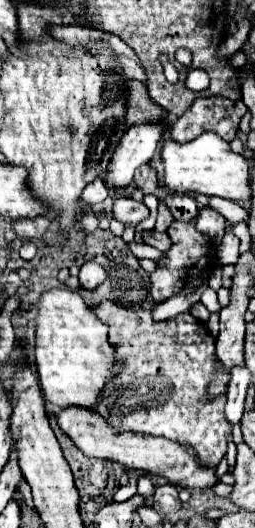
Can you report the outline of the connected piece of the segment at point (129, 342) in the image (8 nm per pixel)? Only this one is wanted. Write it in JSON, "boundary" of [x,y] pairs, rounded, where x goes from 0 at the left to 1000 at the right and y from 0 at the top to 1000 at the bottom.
{"boundary":[[[404,570],[357,589],[388,608],[427,616],[427,650],[451,665],[451,676],[475,684],[475,706],[451,710],[427,729],[396,741],[380,767],[357,771],[380,786],[396,786],[451,816],[522,816],[608,828],[647,828],[671,835],[733,839],[780,866],[780,873],[812,884],[851,884],[890,854],[890,831],[906,824],[906,801],[882,794],[882,763],[890,748],[859,748],[851,756],[820,756],[812,737],[843,710],[875,706],[875,691],[843,676],[843,642],[820,634],[796,612],[780,608],[608,608],[592,585],[561,581],[467,581],[435,570]]]}

